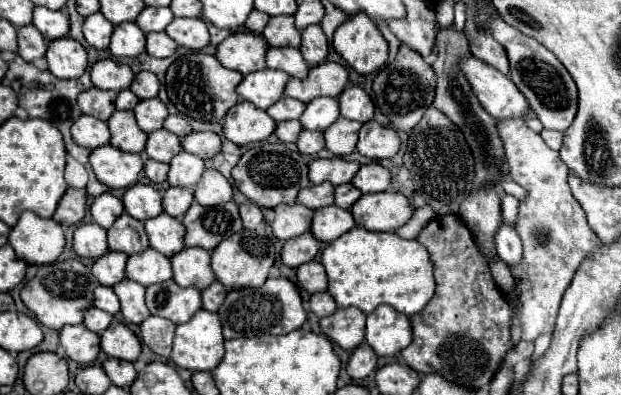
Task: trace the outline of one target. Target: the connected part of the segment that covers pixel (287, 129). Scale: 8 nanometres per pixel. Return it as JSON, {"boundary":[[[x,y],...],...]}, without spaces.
{"boundary":[[[282,121],[276,125],[276,135],[280,141],[284,143],[294,143],[298,139],[298,133],[302,131],[302,125],[300,121]]]}

